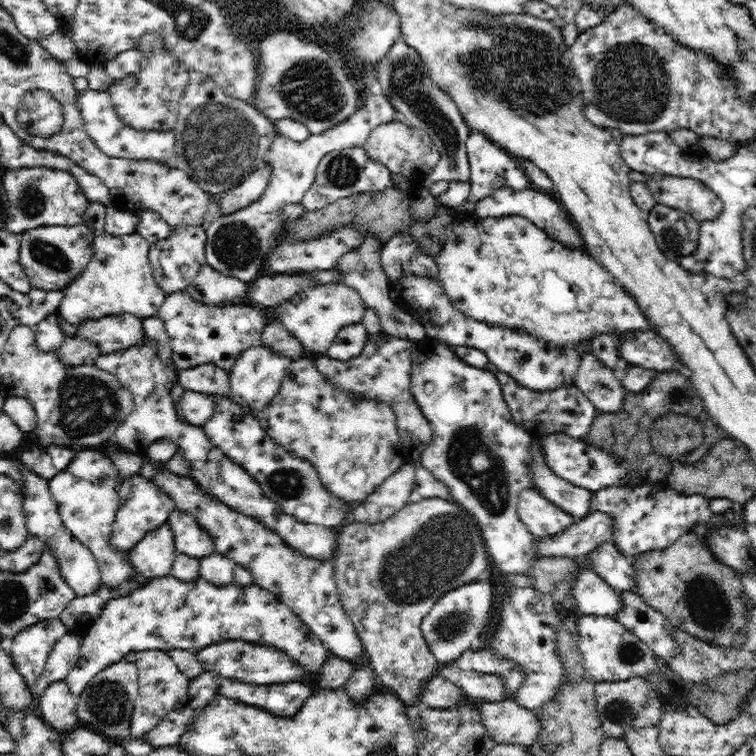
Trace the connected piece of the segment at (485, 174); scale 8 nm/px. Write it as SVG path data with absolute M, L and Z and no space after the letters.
M471 132L466 141L467 157L470 167L470 192L474 200L479 201L502 187L522 189L530 187L531 182L522 168L519 158L495 145L484 133Z

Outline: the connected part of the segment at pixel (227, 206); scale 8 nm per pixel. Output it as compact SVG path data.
M269 164L261 169L254 170L253 173L250 173L241 181L240 185L235 186L232 190L220 193L217 203L221 215L232 214L256 202L266 190L268 180L270 180Z

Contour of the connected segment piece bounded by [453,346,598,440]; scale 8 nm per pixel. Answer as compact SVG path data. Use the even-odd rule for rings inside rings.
M454 346L453 350L457 352L458 358L462 359L462 362L479 369L486 369L494 374L497 381L500 382L501 391L508 399L510 415L512 415L514 423L529 431L534 440L552 433L564 433L575 439L582 439L588 434L598 411L576 385L570 384L556 390L530 390L522 386L517 379L506 374L505 371L499 371L482 350L458 346Z

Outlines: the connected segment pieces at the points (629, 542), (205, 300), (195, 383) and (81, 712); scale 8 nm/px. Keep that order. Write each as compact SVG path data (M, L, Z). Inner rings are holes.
M666 484L602 488L592 492L590 502L590 510L608 513L614 519L614 532L610 540L622 555L631 559L648 551L663 550L688 533L691 525L714 516L707 497L698 494L680 495Z
M207 264L201 267L195 283L186 292L192 299L200 300L203 304L215 305L228 304L232 299L246 296L249 283L226 275L214 266Z
M200 364L189 369L177 369L177 383L183 390L214 396L229 395L229 373L215 364Z
M125 658L98 672L78 696L77 715L82 725L111 740L124 740L129 734L135 700L139 697L138 678L137 666Z

